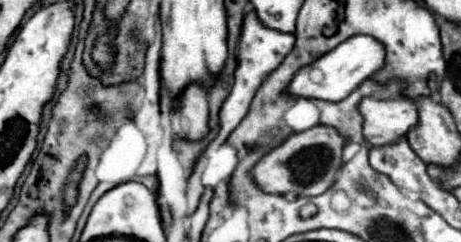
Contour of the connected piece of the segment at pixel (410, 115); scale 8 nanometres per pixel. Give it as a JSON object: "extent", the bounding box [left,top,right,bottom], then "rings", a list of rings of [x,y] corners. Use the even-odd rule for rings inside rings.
{"extent":[359,97,417,145],"rings":[[[365,97],[359,105],[361,115],[365,119],[363,123],[363,135],[371,145],[391,145],[397,143],[399,139],[405,139],[409,131],[413,129],[413,123],[417,123],[417,107],[409,99],[393,99],[393,101],[379,101]]]}

